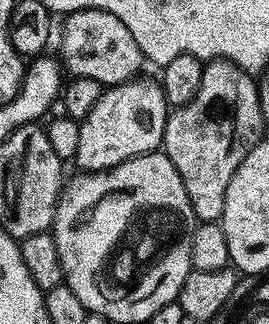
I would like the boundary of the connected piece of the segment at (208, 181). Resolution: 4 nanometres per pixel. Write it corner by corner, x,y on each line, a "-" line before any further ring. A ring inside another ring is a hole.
211,67
204,68
203,82
197,95
187,105
180,105
167,118
167,129
163,132
162,148
174,162
183,181
187,184
187,194
195,208
196,218
203,223
215,223
223,216
225,207
225,191
229,187
229,179
233,179
237,164
237,153
231,148
235,145
235,121
230,117
231,101
239,97
239,85
235,81
222,81
215,77

